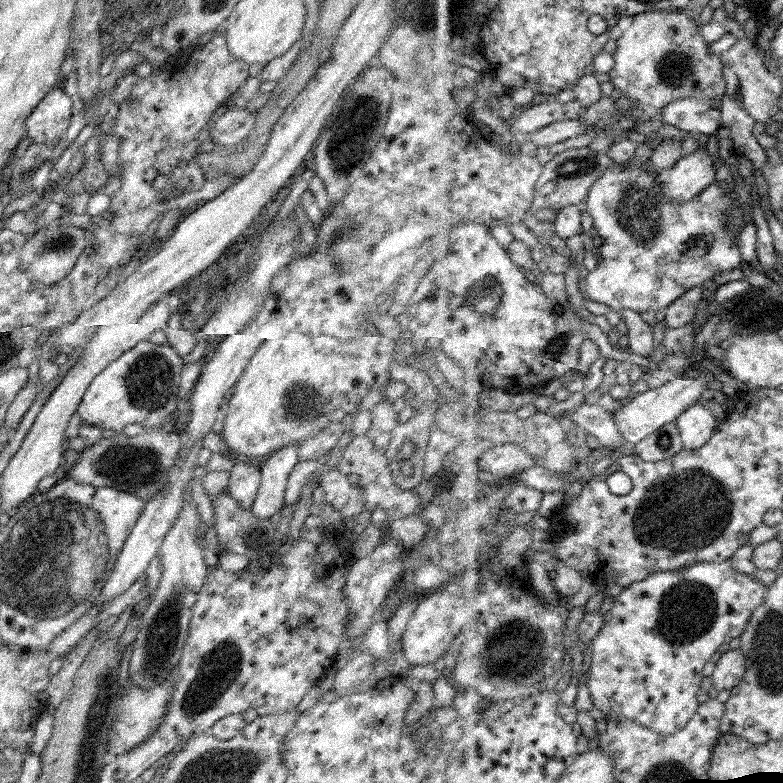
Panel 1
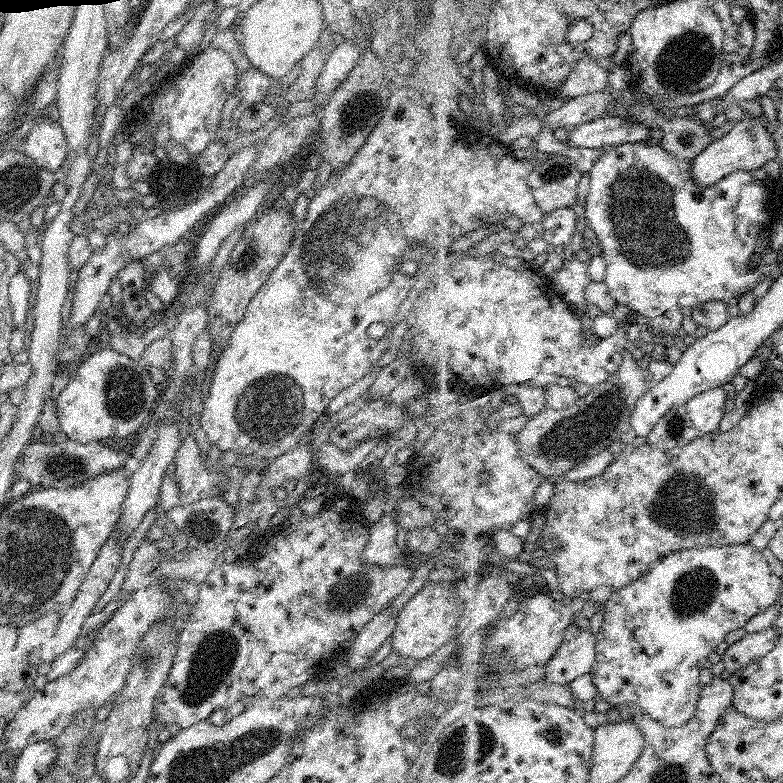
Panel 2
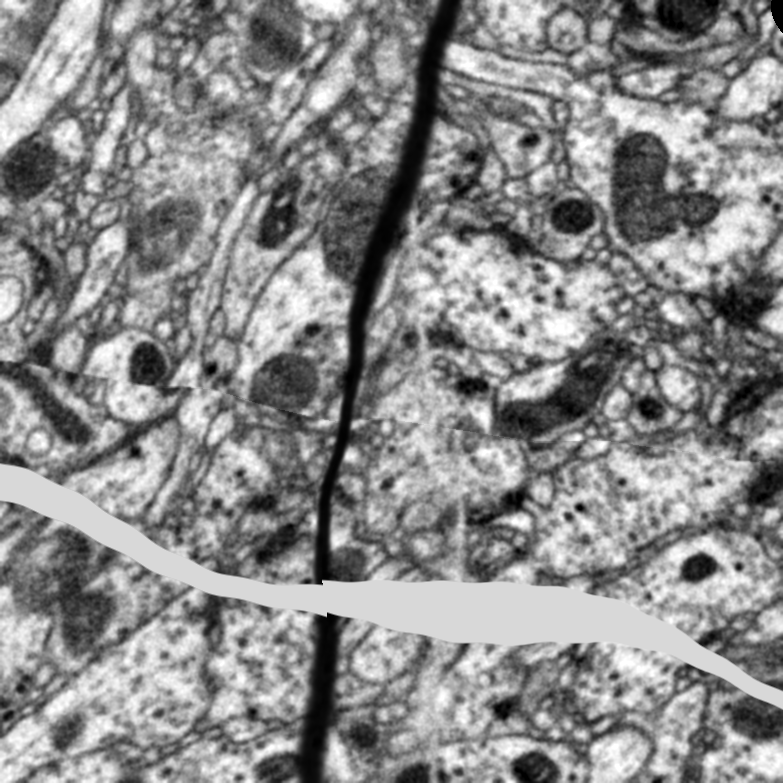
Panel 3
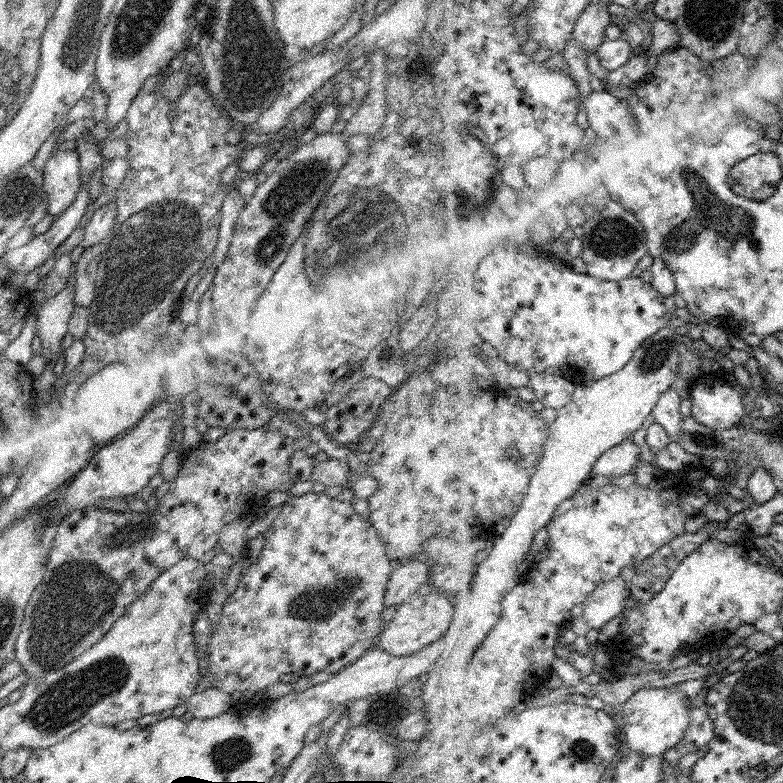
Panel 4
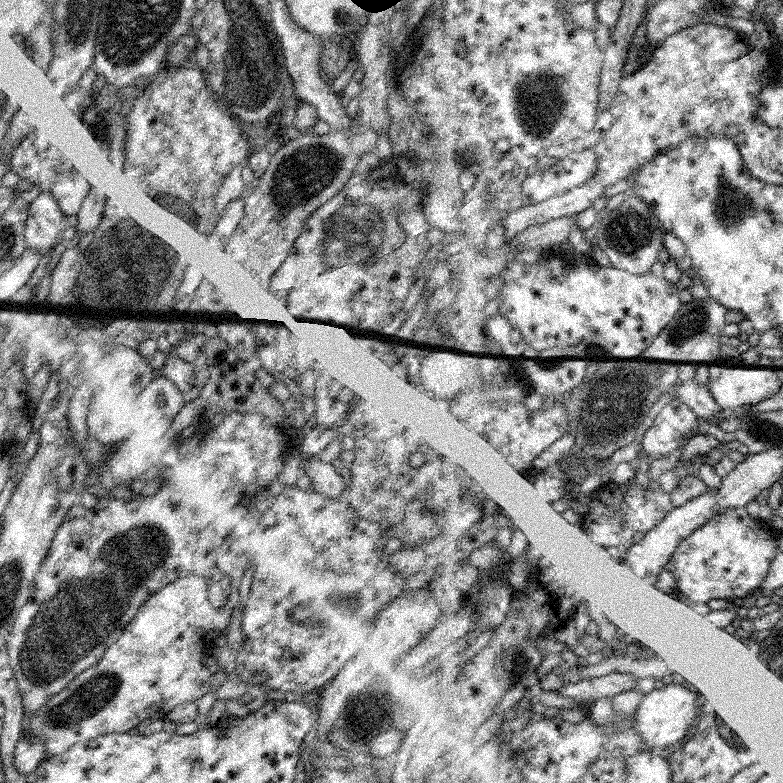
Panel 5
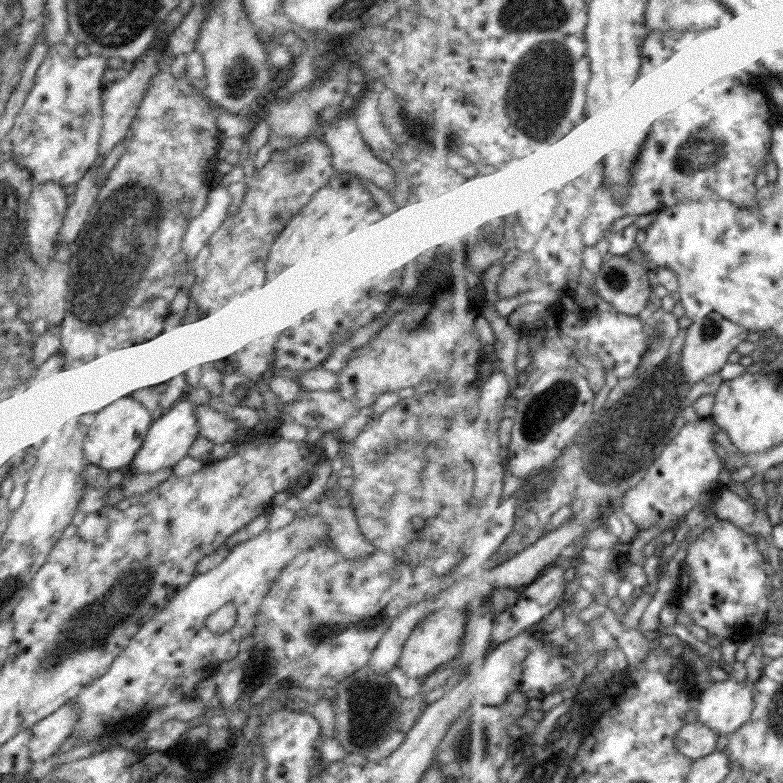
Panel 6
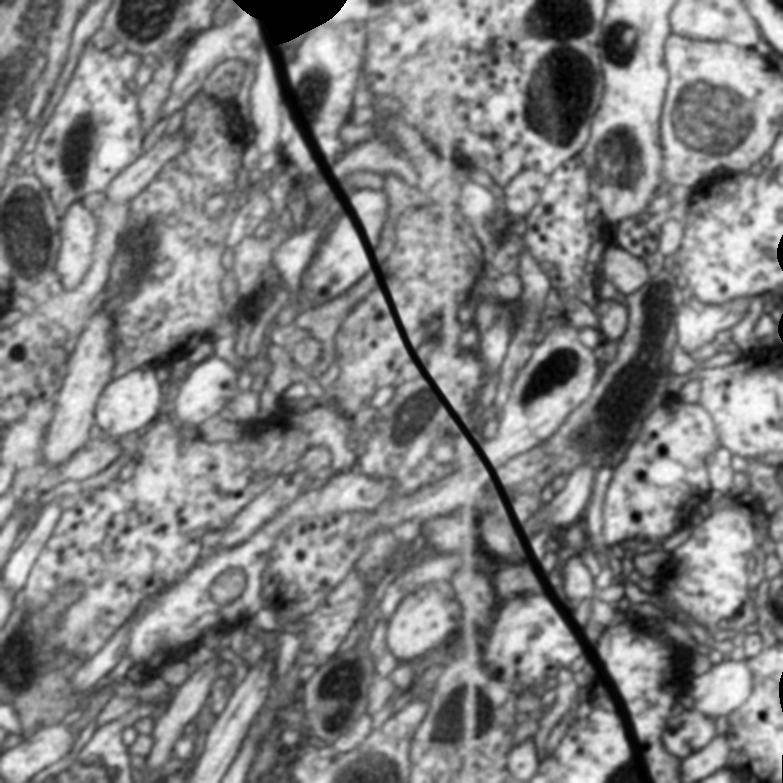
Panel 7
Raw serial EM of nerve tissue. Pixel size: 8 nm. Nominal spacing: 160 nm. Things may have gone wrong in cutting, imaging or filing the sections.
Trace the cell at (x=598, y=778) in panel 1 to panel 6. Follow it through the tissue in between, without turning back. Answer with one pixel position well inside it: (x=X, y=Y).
(x=727, y=706)

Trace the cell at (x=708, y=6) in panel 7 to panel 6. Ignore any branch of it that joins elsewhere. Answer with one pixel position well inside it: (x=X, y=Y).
(x=678, y=3)

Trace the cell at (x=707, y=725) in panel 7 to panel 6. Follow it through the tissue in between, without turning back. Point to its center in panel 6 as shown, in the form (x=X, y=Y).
(x=697, y=740)

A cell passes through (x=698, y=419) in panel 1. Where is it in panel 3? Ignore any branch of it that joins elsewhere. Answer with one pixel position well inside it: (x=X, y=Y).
(x=682, y=387)

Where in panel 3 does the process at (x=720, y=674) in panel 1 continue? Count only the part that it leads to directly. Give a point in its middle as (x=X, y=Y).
(x=776, y=623)

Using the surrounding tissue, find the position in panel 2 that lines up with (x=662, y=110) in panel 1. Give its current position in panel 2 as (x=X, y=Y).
(x=662, y=118)

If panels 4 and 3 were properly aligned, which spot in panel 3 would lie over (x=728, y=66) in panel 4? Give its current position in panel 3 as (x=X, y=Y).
(x=713, y=27)

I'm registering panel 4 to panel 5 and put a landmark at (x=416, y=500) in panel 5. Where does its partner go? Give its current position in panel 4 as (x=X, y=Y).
(x=428, y=503)

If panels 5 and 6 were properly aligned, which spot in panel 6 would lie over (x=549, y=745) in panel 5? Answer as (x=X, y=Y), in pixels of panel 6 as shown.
(x=581, y=750)

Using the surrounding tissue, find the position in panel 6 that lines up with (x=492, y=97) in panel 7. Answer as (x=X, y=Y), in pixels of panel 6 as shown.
(x=486, y=90)

